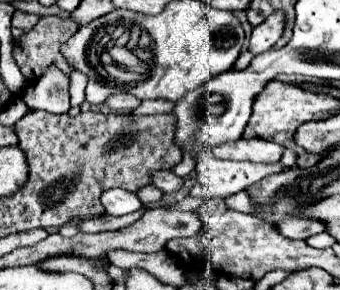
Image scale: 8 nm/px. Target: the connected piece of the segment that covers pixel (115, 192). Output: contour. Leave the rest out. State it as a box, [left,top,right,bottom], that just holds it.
[101,189,143,217]

